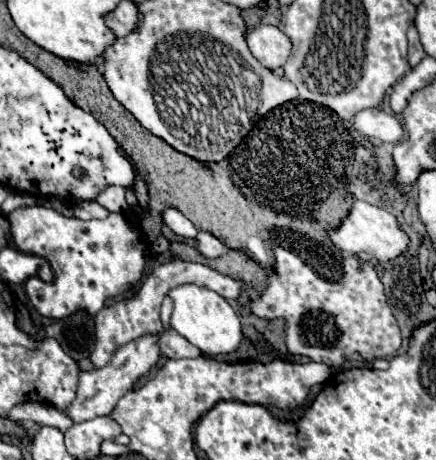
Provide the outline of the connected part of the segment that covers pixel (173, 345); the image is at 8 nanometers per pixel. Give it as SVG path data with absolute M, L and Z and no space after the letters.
M172 259L164 265L158 265L152 269L152 273L140 283L140 289L130 295L124 301L118 301L110 307L104 307L96 317L94 317L94 351L90 355L90 361L94 363L94 367L104 367L112 361L114 353L118 347L144 337L144 335L156 335L158 337L158 345L160 345L160 355L166 359L182 359L182 357L200 357L200 349L192 347L184 337L180 337L176 331L172 329L164 329L162 321L160 321L160 303L162 299L168 295L168 291L172 291L174 287L180 285L198 285L198 287L206 287L214 293L218 293L224 299L238 299L240 295L240 287L242 283L238 279L226 277L206 265L200 263L190 263L190 261L182 261L182 259Z

